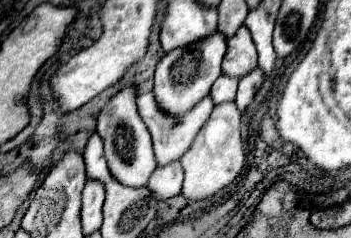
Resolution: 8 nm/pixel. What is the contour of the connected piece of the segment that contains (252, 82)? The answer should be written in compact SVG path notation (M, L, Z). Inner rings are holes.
M259 67L253 69L253 73L247 73L245 77L241 77L237 99L235 99L235 103L241 111L245 111L245 107L251 103L255 91L261 87L261 83L263 83L263 71Z

